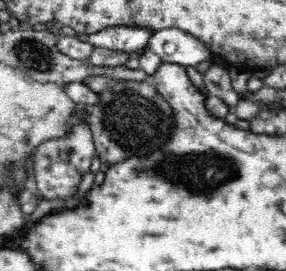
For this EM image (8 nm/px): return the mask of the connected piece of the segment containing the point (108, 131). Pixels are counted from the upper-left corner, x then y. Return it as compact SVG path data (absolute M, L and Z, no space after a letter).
M151 81L116 82L99 92L100 101L89 105L88 123L91 128L95 156L108 167L128 157L147 157L170 140L174 128L174 111Z

